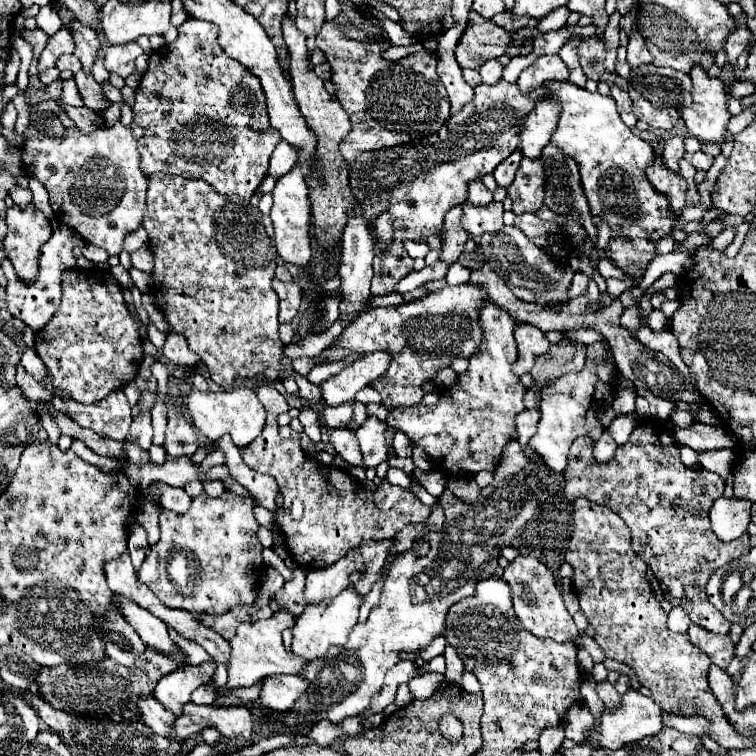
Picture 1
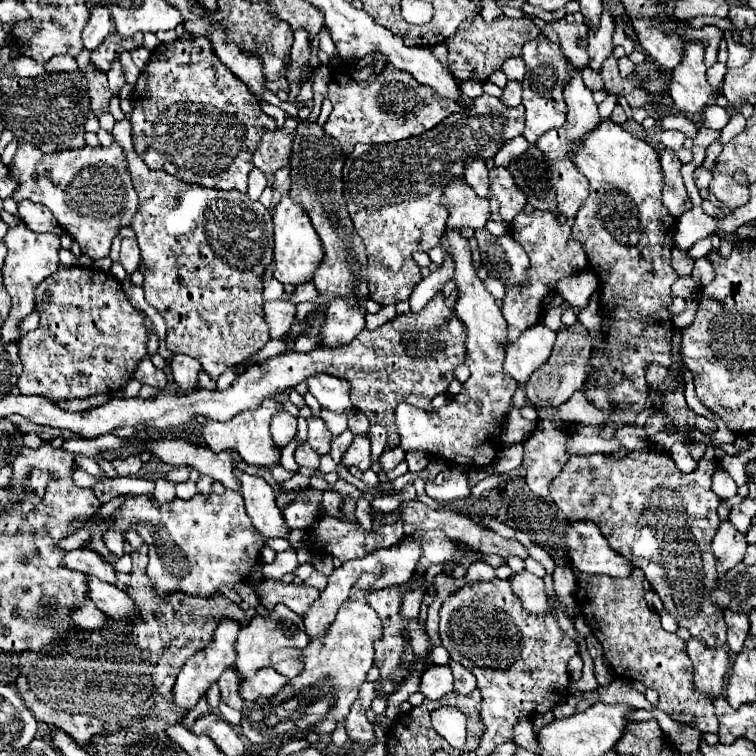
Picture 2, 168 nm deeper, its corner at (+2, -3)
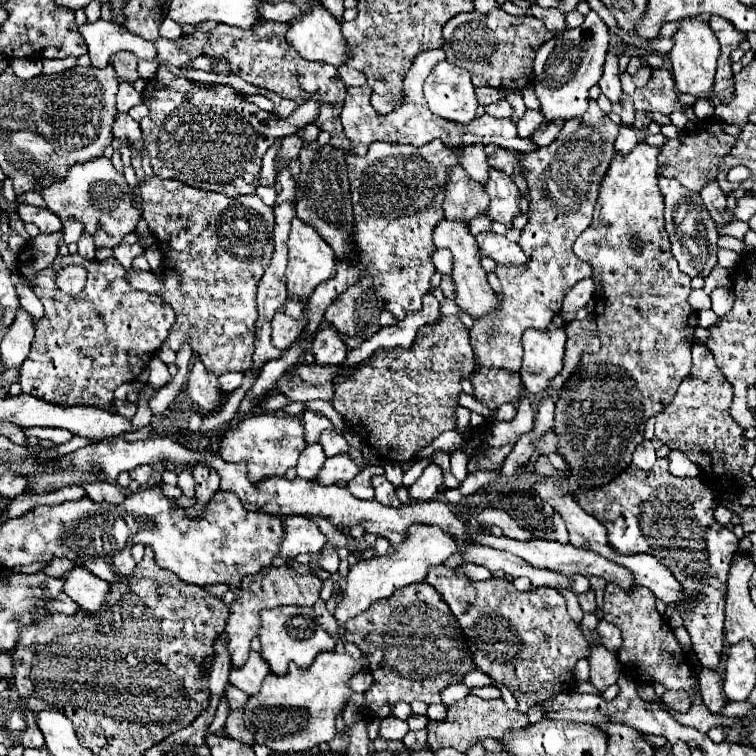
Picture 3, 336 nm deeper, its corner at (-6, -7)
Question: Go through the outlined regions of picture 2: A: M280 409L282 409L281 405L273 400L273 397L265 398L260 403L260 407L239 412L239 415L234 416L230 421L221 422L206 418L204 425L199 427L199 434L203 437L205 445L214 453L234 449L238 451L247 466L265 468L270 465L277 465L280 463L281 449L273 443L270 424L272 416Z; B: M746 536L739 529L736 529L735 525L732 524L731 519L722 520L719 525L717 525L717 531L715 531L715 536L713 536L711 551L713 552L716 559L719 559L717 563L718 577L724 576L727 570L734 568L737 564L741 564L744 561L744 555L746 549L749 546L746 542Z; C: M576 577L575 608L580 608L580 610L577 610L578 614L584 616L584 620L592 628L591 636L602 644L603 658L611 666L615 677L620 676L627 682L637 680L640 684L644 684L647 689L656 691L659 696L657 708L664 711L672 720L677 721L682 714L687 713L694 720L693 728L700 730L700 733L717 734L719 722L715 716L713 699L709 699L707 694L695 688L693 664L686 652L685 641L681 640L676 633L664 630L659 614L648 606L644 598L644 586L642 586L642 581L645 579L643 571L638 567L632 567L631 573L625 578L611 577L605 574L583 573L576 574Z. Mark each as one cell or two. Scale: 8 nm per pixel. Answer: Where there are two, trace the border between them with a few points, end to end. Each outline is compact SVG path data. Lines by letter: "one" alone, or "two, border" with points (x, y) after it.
A: one
B: one
C: one

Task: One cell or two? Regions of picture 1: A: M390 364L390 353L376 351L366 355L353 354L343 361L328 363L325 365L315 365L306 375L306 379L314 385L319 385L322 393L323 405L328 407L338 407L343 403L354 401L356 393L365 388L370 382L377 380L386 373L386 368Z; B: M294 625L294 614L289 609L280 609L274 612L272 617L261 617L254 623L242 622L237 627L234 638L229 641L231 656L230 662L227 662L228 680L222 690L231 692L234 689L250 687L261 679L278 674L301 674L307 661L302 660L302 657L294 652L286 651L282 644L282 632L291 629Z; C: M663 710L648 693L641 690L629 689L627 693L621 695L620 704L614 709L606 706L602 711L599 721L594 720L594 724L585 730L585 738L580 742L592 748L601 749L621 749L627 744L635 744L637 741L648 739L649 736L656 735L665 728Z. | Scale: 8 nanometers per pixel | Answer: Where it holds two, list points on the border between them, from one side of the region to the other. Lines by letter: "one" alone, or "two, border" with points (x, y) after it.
A: two, border (360, 355), (328, 376), (320, 385)
B: one
C: one

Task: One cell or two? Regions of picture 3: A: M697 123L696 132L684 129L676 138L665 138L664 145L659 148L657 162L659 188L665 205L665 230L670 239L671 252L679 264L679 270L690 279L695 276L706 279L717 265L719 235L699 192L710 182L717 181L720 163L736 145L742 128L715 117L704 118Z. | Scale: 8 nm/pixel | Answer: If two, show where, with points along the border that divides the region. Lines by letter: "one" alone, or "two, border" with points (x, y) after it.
A: two, border (659, 177), (675, 178), (689, 190), (698, 193)

